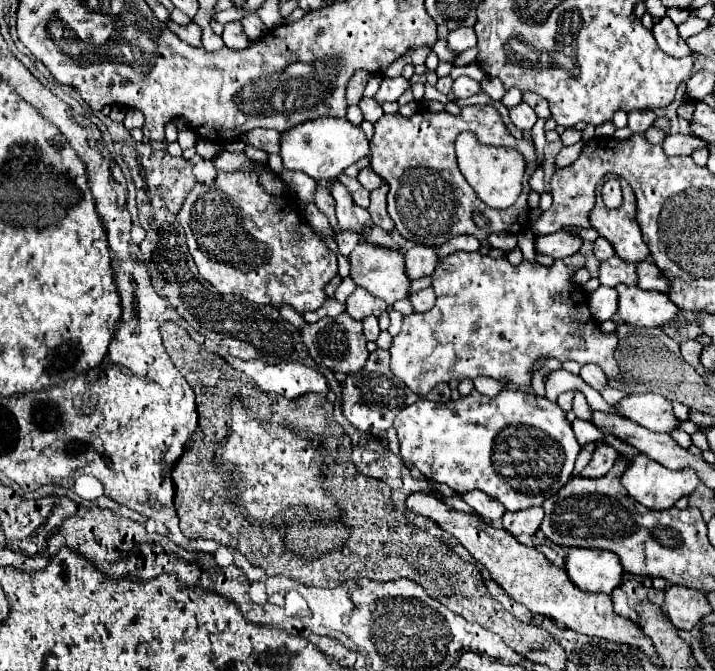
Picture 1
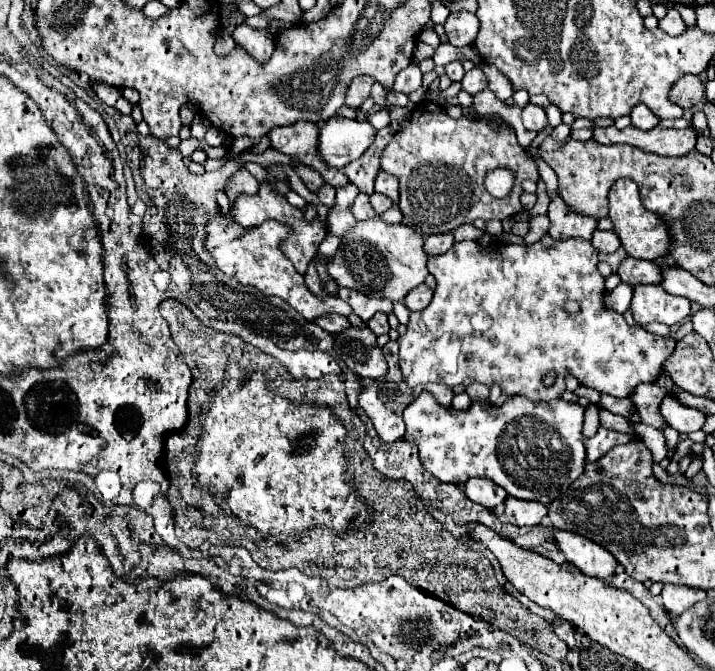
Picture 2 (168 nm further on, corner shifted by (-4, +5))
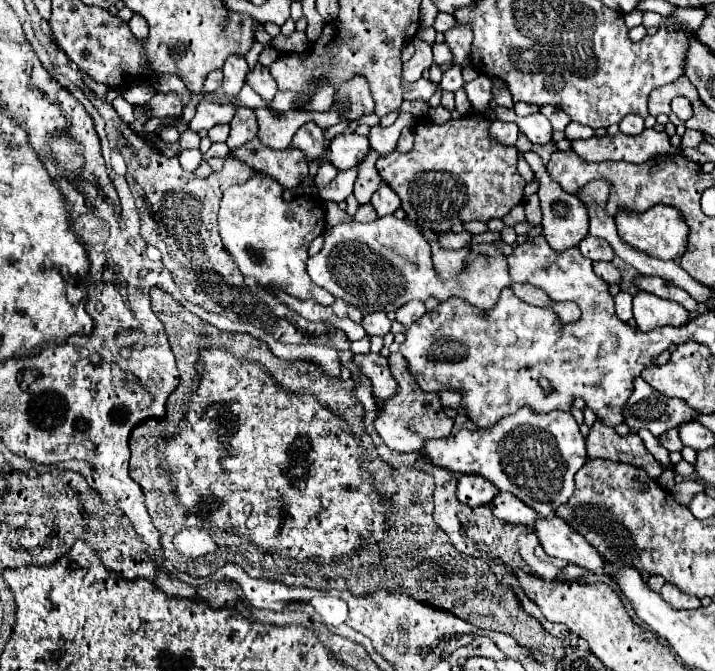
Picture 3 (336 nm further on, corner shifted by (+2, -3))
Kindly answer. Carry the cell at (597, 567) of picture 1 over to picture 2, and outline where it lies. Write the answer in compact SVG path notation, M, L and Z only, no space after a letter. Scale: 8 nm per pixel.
M554 528L554 540L556 546L562 550L562 554L566 556L566 560L576 568L580 568L586 576L608 580L614 574L616 570L614 556L596 542L578 536L574 532L556 530L556 528Z

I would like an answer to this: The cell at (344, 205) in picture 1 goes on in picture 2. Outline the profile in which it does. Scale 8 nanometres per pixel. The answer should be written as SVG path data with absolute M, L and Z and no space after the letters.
M300 120L292 126L278 126L268 132L268 136L272 140L272 148L292 158L296 156L302 164L316 168L320 176L334 188L348 184L346 176L338 168L332 168L322 158L318 158L318 124Z

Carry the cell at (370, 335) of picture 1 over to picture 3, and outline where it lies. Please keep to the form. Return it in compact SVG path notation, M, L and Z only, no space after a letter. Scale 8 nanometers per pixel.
M372 312L372 314L366 314L364 320L360 322L368 336L386 336L390 332L390 320L386 316L386 312Z

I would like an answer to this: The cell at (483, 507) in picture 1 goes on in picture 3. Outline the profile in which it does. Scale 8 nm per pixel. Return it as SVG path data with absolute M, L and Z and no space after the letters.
M462 476L458 480L456 496L462 504L470 504L472 508L488 506L496 494L498 494L496 486L492 486L482 476Z

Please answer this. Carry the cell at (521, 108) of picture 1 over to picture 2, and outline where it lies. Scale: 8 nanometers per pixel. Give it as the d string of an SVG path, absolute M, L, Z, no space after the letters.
M528 104L522 110L522 120L524 120L524 126L528 130L534 130L534 132L542 132L544 128L548 128L548 120L546 120L544 110L540 106L534 106L534 104Z

